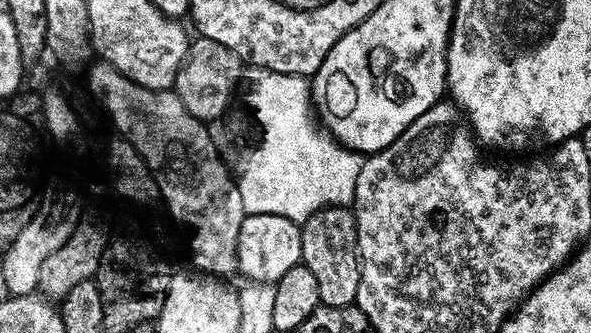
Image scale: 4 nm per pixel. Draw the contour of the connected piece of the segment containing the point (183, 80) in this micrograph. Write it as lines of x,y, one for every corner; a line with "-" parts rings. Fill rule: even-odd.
194,38
177,74
176,95
195,118
202,121
217,119
228,109
229,102
237,91
241,70
243,70
241,58
231,49
227,49
227,45
219,45
219,41
210,39

